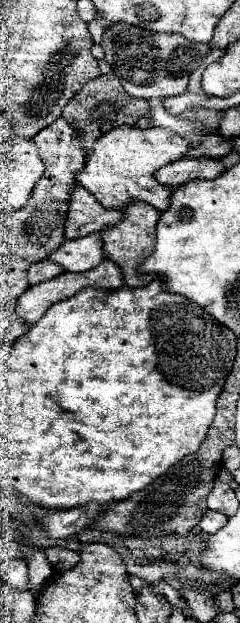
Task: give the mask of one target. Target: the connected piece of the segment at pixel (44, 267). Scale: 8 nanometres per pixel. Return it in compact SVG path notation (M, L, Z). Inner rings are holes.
M43 260L43 262L33 264L33 266L29 268L29 284L33 286L33 284L45 282L45 280L51 280L51 278L63 274L63 272L65 272L65 270L63 270L57 262L53 262L53 260Z

